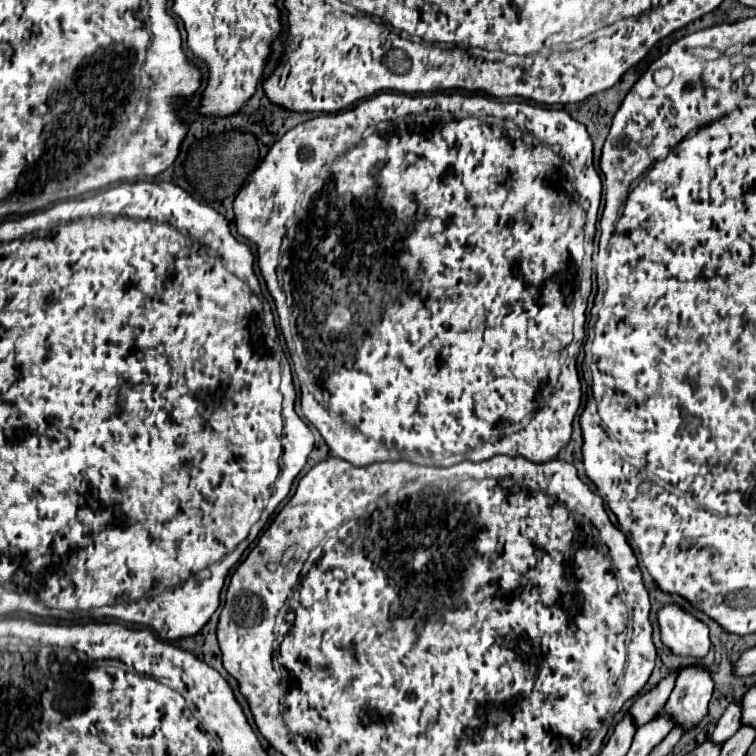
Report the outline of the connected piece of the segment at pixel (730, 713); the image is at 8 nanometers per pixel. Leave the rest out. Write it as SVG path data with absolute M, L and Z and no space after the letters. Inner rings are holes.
M731 703L727 707L727 711L723 713L723 717L719 719L719 723L711 735L711 741L715 745L723 745L727 739L731 739L737 733L739 727L741 727L741 707L737 703Z

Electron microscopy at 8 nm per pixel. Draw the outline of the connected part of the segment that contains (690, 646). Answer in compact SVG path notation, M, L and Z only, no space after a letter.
M667 605L657 615L663 643L679 657L703 659L709 649L709 629L677 605Z

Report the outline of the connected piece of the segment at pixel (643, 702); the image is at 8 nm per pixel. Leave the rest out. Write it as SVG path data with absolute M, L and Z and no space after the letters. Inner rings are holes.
M675 675L663 679L651 693L645 693L643 697L635 699L635 703L633 703L631 711L629 711L635 727L643 727L649 721L657 719L657 715L663 709L669 693L673 691L673 687L675 687Z

